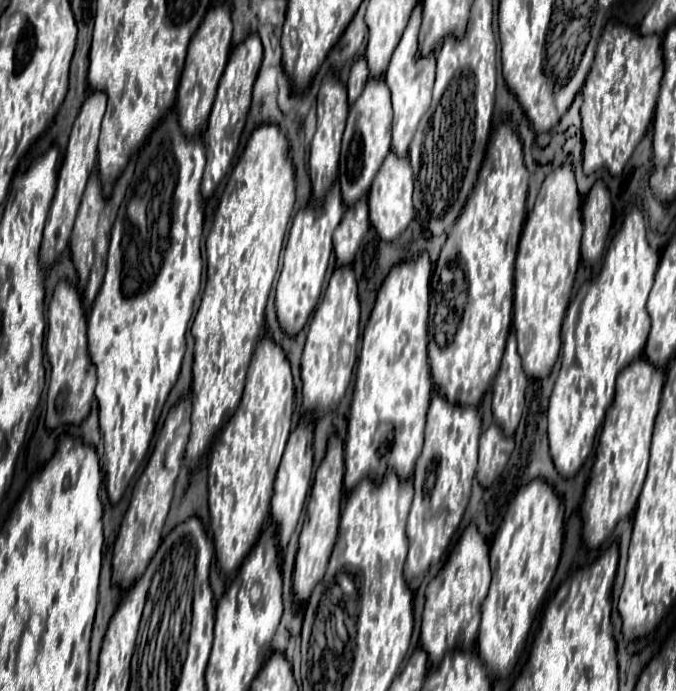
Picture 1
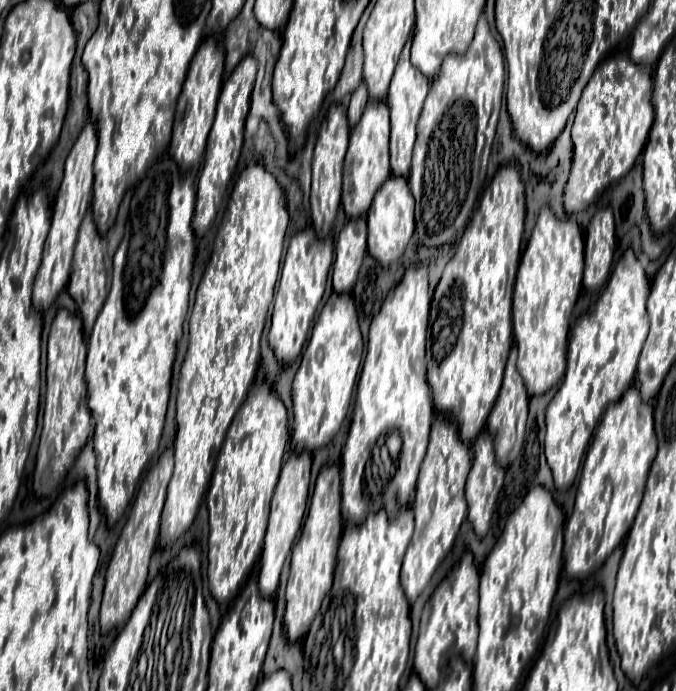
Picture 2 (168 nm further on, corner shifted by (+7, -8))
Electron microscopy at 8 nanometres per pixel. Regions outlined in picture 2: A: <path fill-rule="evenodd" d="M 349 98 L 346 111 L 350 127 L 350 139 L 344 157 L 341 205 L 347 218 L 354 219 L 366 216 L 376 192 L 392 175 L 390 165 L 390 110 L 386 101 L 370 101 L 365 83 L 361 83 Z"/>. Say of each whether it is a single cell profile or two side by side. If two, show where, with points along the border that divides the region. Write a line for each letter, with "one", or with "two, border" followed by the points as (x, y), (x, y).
A: two, border (370, 101), (364, 107), (358, 122), (350, 129)

